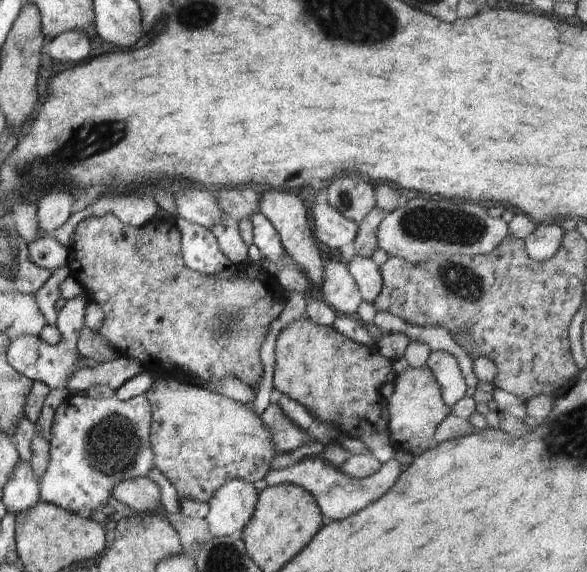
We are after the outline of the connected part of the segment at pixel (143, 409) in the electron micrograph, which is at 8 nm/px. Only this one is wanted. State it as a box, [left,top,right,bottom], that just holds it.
[40,394,180,516]

